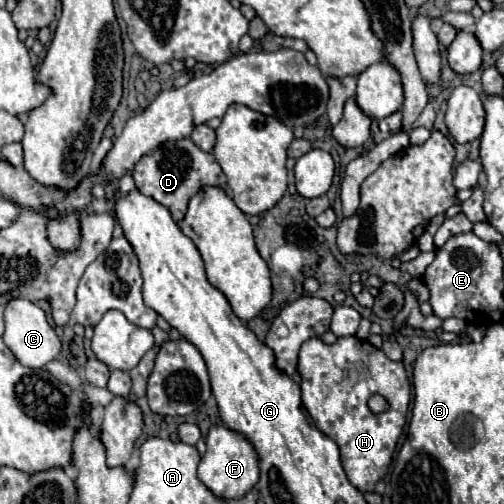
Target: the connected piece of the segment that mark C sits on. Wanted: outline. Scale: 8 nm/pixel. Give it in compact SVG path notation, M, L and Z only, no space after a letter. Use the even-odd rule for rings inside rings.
M12 298L4 310L4 322L6 322L6 330L4 330L4 344L12 350L12 354L28 368L42 368L46 362L54 360L60 350L60 338L56 336L54 328L48 324L46 314L40 306L36 306L34 302L26 300L26 298Z

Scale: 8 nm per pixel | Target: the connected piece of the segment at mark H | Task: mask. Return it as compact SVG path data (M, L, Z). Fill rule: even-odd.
M356 336L338 338L332 346L326 346L320 338L312 338L300 348L298 372L302 376L302 402L310 416L314 416L316 428L338 444L348 480L360 492L374 490L374 484L388 472L406 424L411 383L402 362L388 360L380 348ZM376 392L386 398L386 412L374 414L368 408L368 400Z

